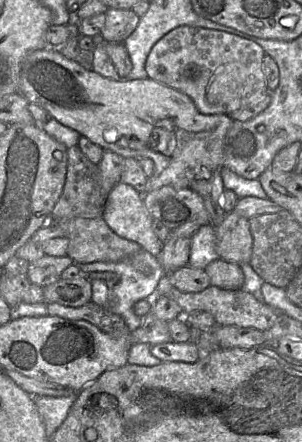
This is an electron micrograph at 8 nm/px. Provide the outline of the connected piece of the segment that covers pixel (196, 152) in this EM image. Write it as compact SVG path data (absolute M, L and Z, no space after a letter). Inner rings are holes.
M46 47L30 53L22 62L18 93L29 103L44 108L52 118L76 130L81 136L99 145L103 150L113 151L123 158L151 159L154 162L154 174L148 180L148 191L167 185L175 188L188 188L193 181L208 179L215 171L224 167L224 139L234 122L230 115L200 113L187 94L153 79L113 80L106 78L66 58L57 49ZM165 135L175 140L175 147L170 154L166 154L168 149L163 147L161 136Z

